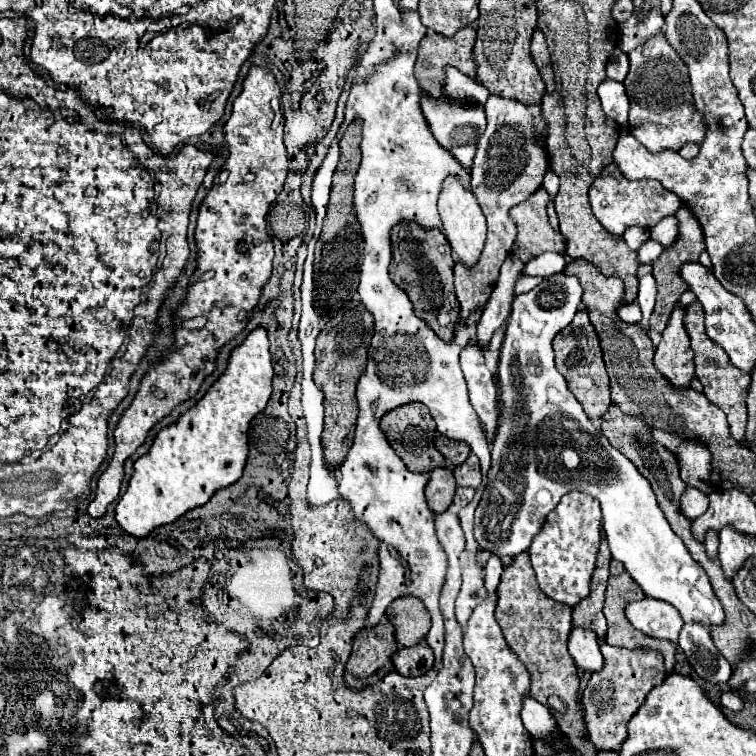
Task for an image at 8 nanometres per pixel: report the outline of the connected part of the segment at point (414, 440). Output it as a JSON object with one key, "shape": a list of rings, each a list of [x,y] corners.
{"shape":[[[410,402],[410,404],[398,406],[396,410],[390,410],[390,414],[386,414],[380,420],[380,430],[386,434],[390,446],[402,458],[402,462],[406,464],[408,470],[412,470],[412,472],[430,472],[438,466],[446,466],[444,456],[434,446],[436,422],[430,418],[430,412],[424,404]]]}

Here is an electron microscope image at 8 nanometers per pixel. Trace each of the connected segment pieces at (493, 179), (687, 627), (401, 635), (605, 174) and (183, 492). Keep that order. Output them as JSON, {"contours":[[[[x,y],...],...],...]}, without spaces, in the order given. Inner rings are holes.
{"contours":[[[[490,96],[484,104],[488,126],[484,136],[478,142],[478,150],[472,164],[472,186],[486,220],[488,220],[488,236],[484,250],[478,258],[478,262],[470,268],[466,268],[460,260],[454,264],[454,288],[460,302],[460,316],[458,326],[464,326],[472,312],[482,308],[492,292],[492,286],[496,286],[496,278],[500,274],[500,266],[508,258],[514,238],[516,238],[516,226],[508,216],[508,210],[520,202],[524,202],[530,194],[534,194],[544,180],[544,174],[548,170],[548,156],[544,150],[544,136],[546,136],[546,124],[540,116],[538,106],[524,106],[516,100],[506,100],[498,96]],[[532,134],[536,134],[540,140],[538,144],[532,142]]],[[[684,624],[678,640],[690,666],[710,684],[726,684],[732,676],[730,662],[716,650],[710,632],[700,624]]],[[[414,596],[396,598],[386,608],[386,618],[394,626],[396,642],[400,646],[416,646],[430,630],[430,614],[426,606]]],[[[616,162],[606,166],[600,176],[594,180],[590,186],[590,206],[594,216],[598,218],[600,224],[604,224],[606,230],[612,234],[624,234],[626,228],[630,226],[640,226],[640,228],[654,228],[662,218],[674,216],[676,210],[682,206],[680,198],[676,194],[664,190],[660,182],[656,180],[628,180],[620,174],[620,168]]],[[[254,328],[244,342],[230,352],[228,366],[224,374],[210,386],[210,390],[198,400],[188,412],[184,412],[174,424],[162,428],[146,456],[134,462],[134,474],[128,482],[126,494],[116,506],[116,520],[124,532],[132,536],[148,536],[156,526],[170,524],[180,518],[184,512],[206,504],[212,494],[224,486],[234,484],[244,470],[248,458],[248,428],[250,420],[262,412],[272,394],[272,360],[268,352],[268,332],[266,328]]]]}

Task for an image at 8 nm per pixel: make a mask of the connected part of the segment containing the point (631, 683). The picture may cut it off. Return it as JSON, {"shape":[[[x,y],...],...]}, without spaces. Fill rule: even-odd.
{"shape":[[[610,644],[600,646],[604,656],[604,668],[590,676],[588,686],[582,694],[584,706],[584,724],[590,742],[596,750],[618,750],[626,740],[626,724],[644,704],[648,692],[662,682],[664,660],[654,650],[626,650]]]}

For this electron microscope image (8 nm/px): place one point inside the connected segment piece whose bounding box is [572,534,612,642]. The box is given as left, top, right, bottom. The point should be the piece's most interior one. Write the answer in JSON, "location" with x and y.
{"location":[588,614]}

